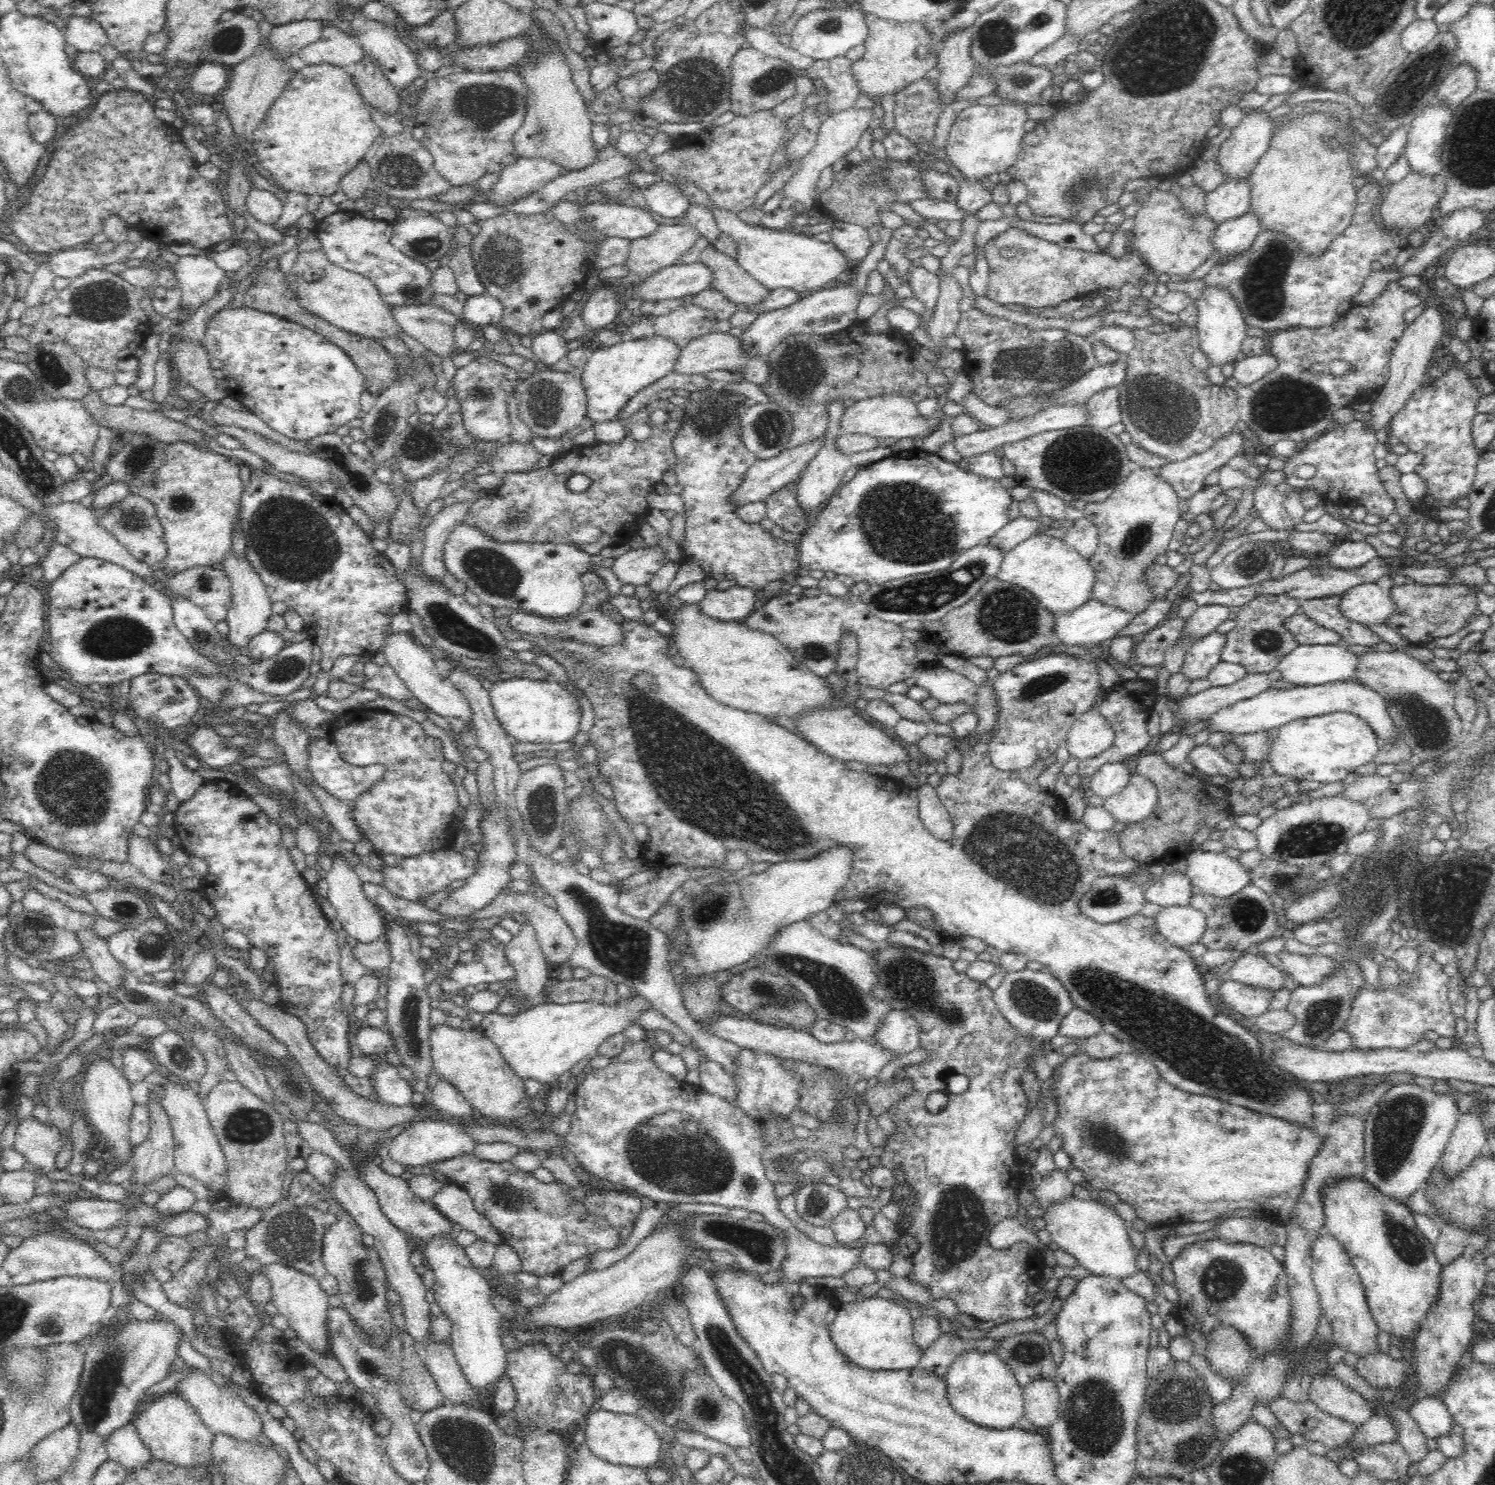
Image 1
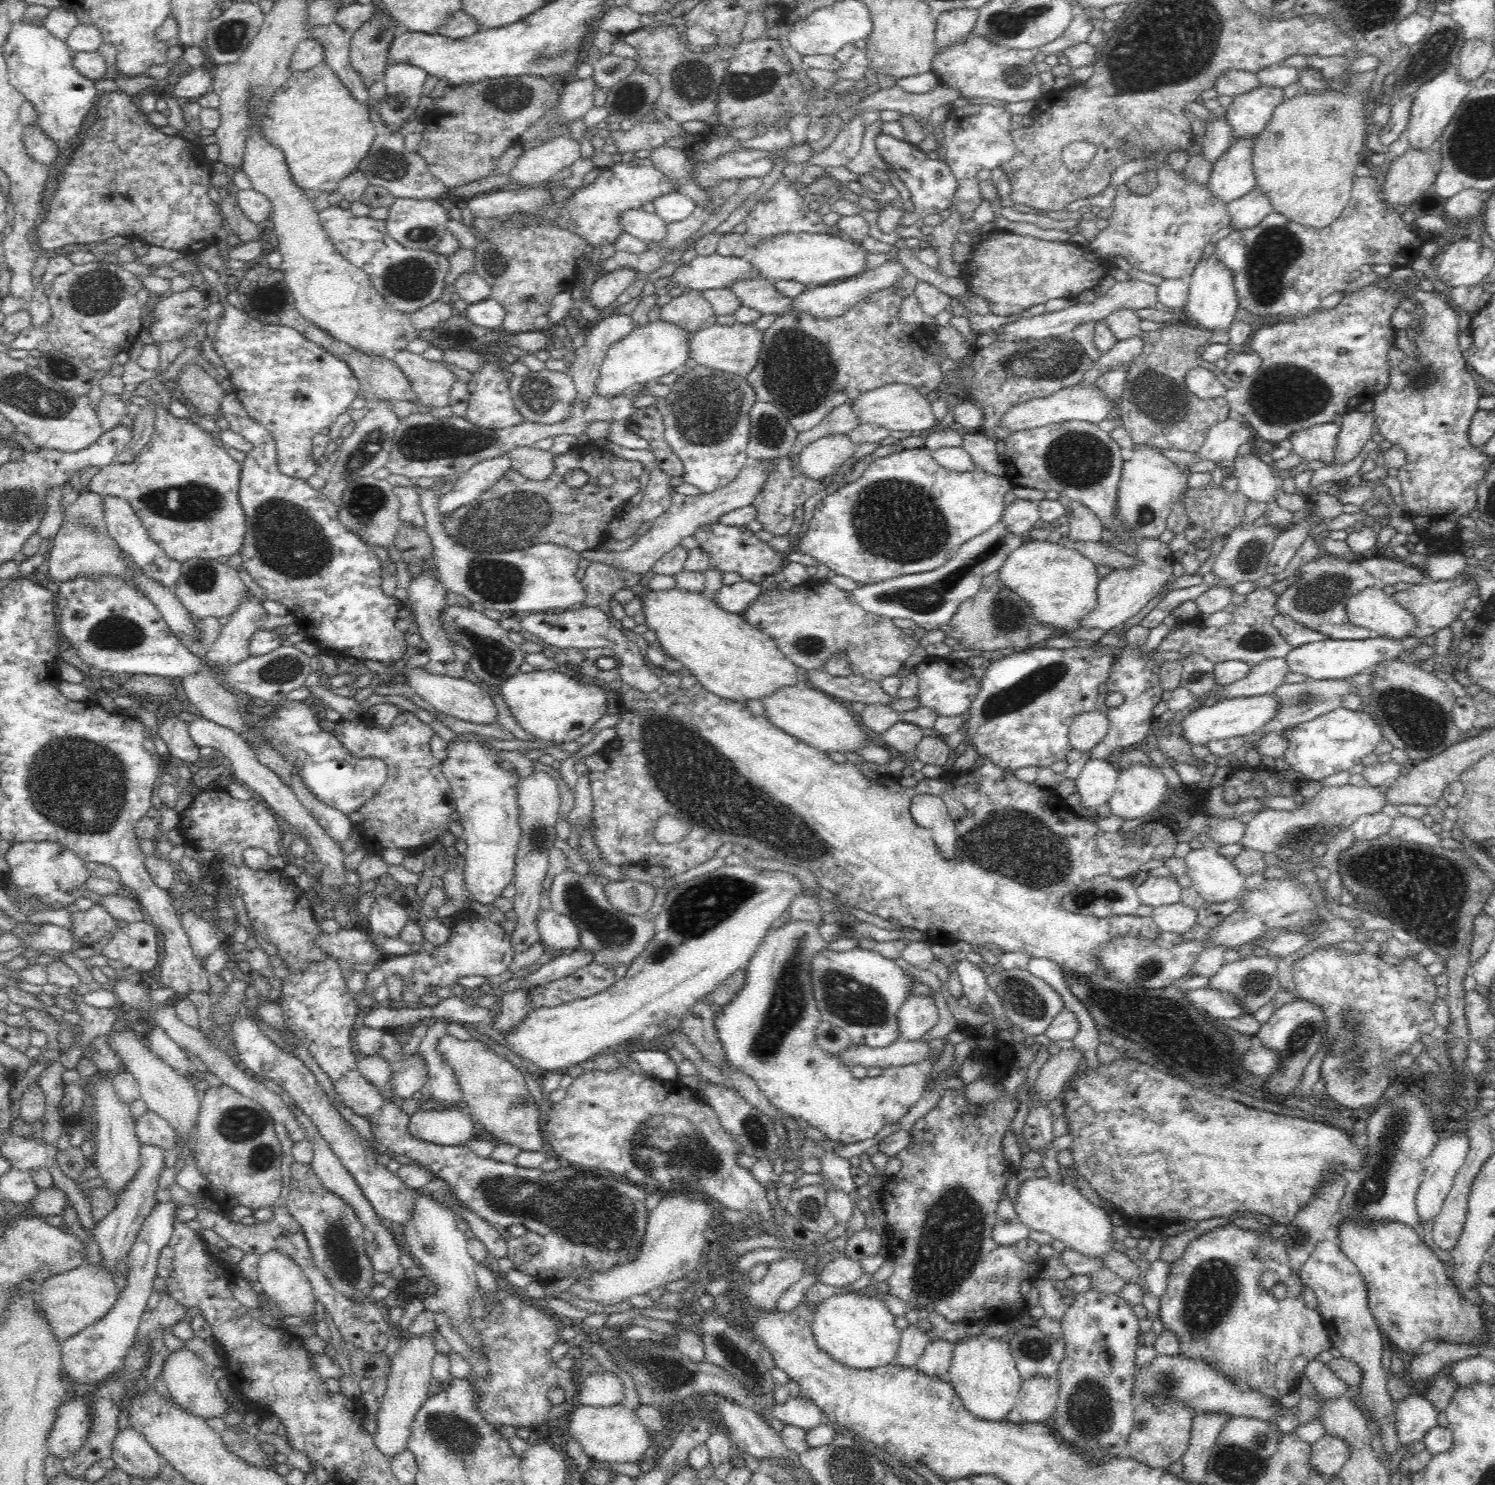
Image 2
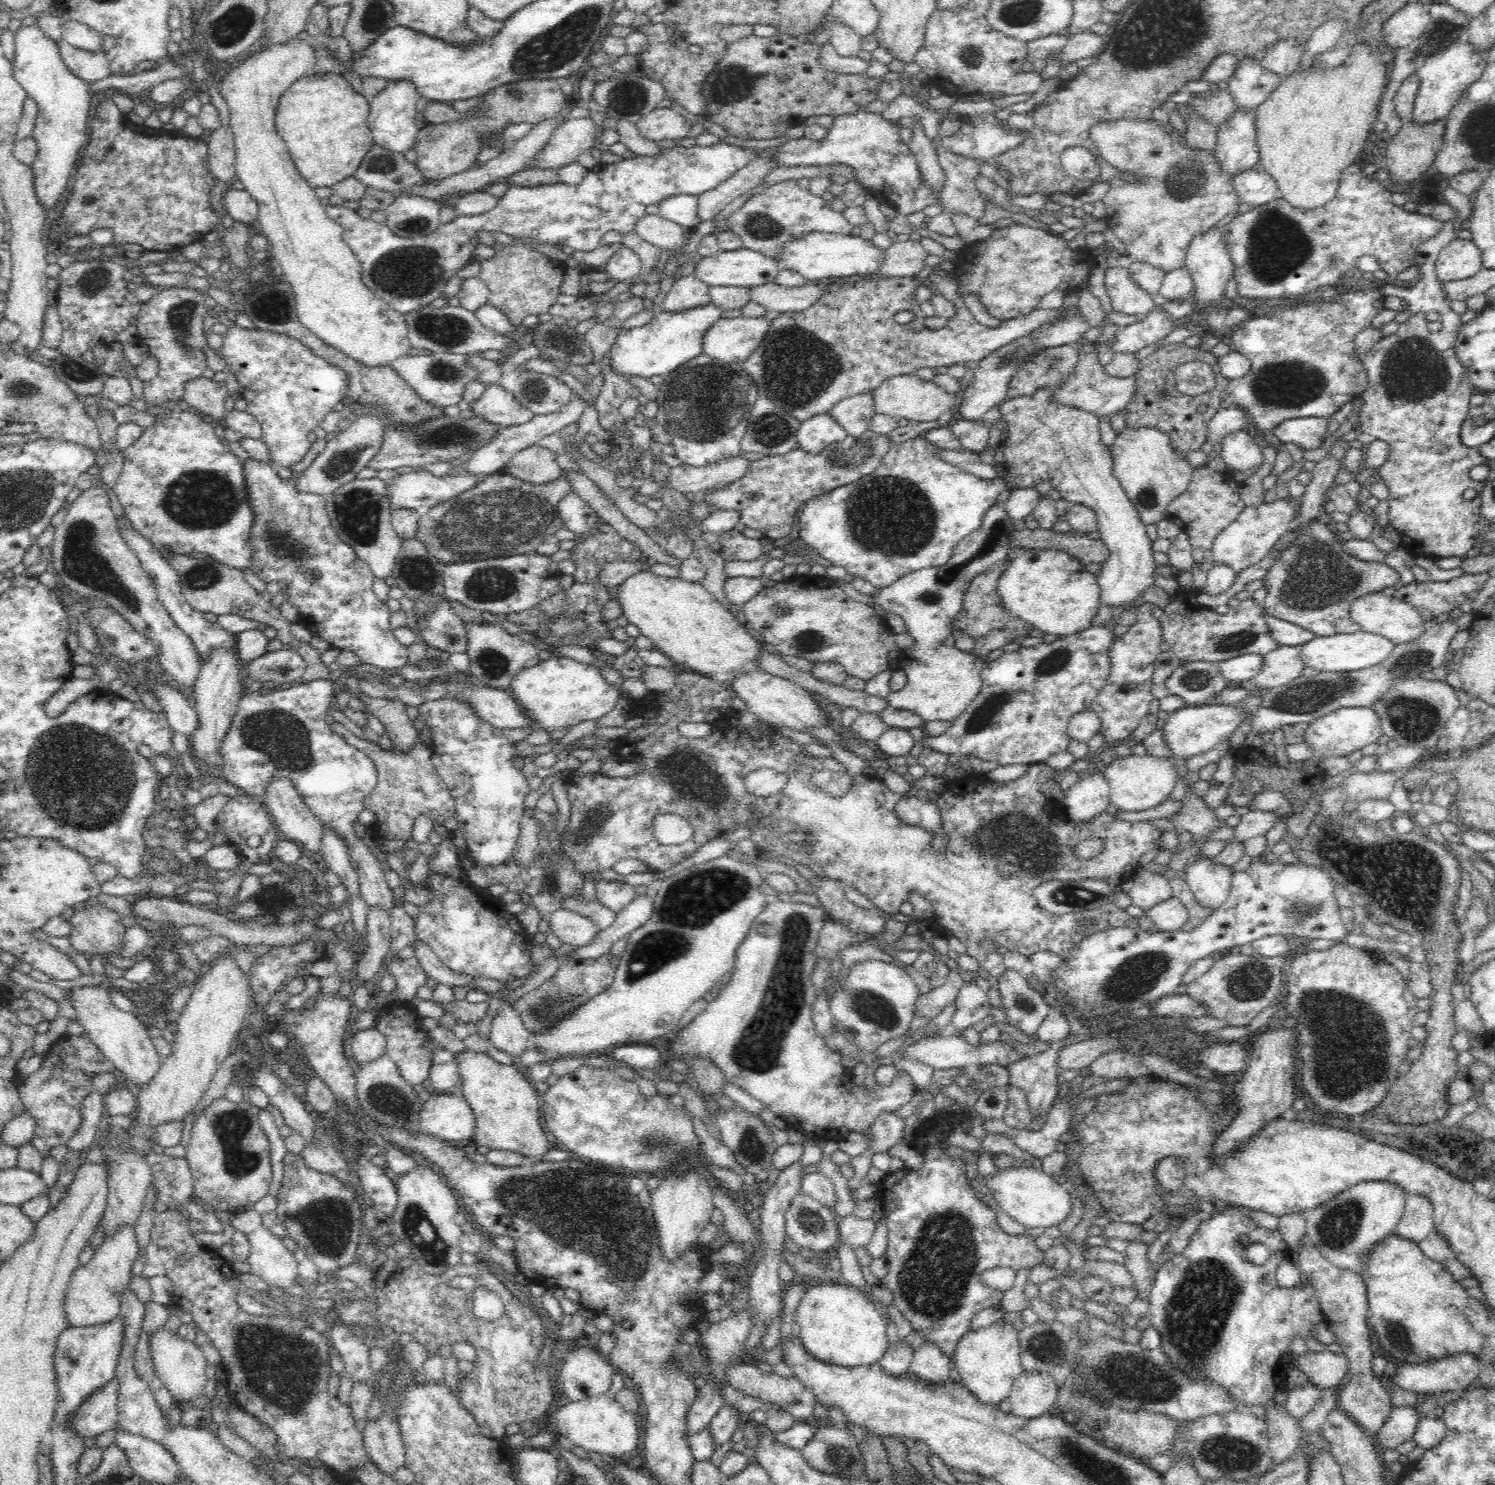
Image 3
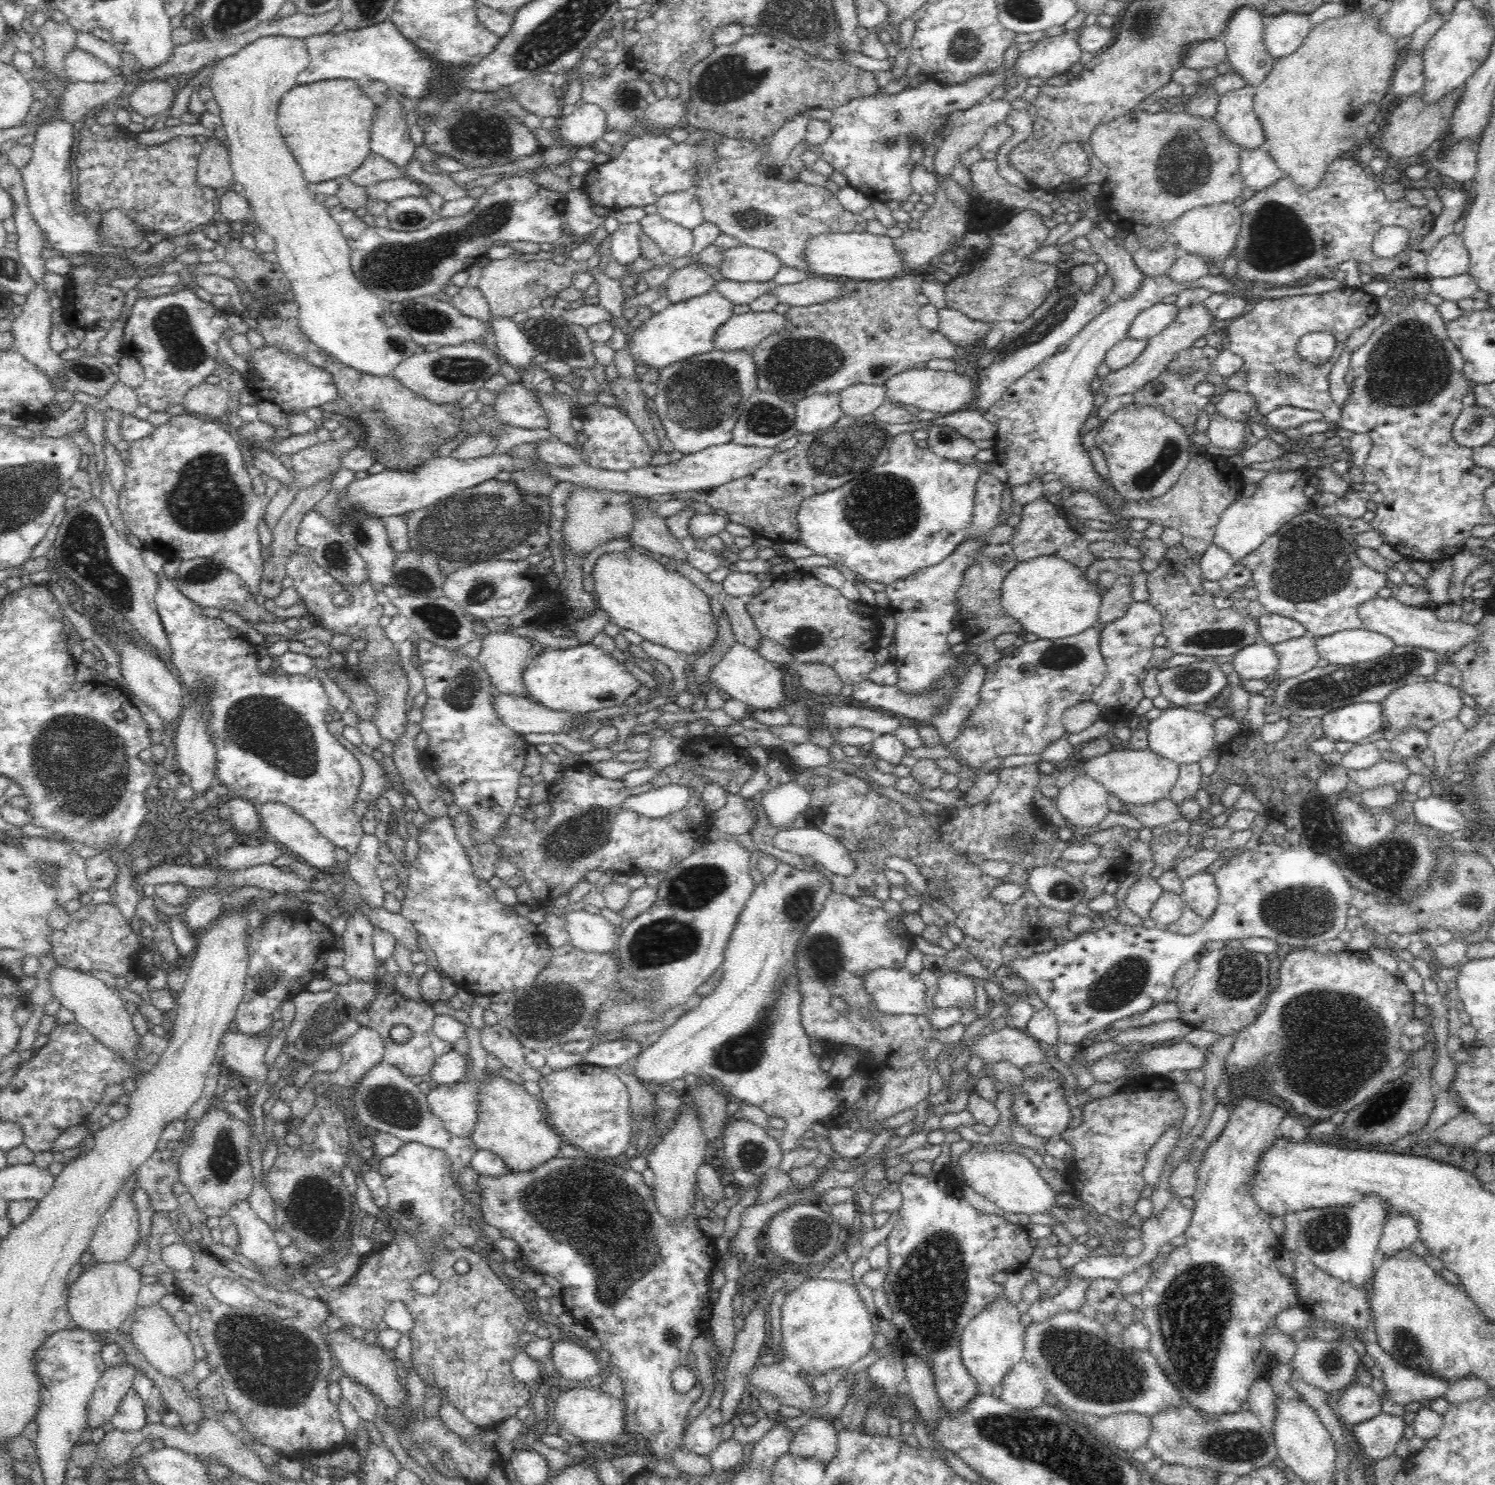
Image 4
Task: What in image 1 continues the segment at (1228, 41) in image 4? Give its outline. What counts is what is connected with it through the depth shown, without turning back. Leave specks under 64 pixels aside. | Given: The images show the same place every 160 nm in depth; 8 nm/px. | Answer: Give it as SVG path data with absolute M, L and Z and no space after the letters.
M1257 109L1246 111L1242 124L1232 130L1232 135L1223 143L1215 160L1218 161L1218 169L1222 173L1223 181L1248 181L1251 178L1254 167L1271 144L1273 138L1273 124L1266 118L1266 114Z

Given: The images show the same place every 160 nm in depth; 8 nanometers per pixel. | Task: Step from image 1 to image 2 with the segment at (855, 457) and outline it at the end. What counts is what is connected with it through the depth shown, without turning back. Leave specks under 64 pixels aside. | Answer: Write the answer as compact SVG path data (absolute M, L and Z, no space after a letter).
M846 435L822 437L809 444L796 462L809 480L822 482L836 476L856 454L857 447Z

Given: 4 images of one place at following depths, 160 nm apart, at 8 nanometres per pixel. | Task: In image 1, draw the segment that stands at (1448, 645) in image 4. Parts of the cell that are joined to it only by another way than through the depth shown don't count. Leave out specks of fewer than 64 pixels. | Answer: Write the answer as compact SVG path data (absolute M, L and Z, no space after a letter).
M1364 583L1347 590L1339 600L1339 613L1352 623L1367 626L1387 620L1394 602L1376 583Z

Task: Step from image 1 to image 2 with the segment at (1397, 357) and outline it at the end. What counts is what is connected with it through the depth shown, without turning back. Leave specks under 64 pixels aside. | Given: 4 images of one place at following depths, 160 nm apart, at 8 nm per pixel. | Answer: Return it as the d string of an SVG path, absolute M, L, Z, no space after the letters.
M1352 411L1343 415L1341 431L1338 435L1334 464L1343 465L1359 454L1362 447L1372 439L1376 430L1375 412Z

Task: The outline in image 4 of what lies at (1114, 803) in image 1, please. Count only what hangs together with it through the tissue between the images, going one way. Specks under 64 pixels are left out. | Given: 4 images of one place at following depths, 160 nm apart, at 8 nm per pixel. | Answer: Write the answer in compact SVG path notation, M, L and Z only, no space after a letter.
M1119 748L1116 752L1110 752L1098 758L1088 759L1085 764L1079 764L1086 774L1097 780L1107 790L1120 799L1122 804L1132 806L1144 806L1155 803L1157 800L1168 799L1169 792L1177 782L1179 765L1172 760L1163 758L1148 750L1134 750Z

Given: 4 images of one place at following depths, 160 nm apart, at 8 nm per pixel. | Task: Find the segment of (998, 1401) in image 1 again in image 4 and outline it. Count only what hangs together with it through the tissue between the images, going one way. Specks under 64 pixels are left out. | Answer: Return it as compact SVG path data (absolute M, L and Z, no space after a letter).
M1002 1295L995 1303L975 1316L961 1334L960 1358L966 1371L976 1381L981 1392L992 1392L1000 1386L1006 1375L1023 1360L1025 1326L1015 1305L1008 1305Z

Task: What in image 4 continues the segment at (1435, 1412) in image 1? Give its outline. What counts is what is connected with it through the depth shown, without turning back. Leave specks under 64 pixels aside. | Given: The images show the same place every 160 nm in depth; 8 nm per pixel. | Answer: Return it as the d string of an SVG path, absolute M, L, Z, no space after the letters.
M1382 1412L1354 1426L1354 1441L1364 1457L1382 1459L1394 1454L1406 1427L1402 1416Z

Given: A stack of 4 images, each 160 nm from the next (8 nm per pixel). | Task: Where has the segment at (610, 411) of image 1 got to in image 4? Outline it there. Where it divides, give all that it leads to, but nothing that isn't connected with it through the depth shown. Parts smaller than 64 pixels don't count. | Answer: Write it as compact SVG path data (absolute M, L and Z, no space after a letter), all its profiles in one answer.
M715 289L681 303L670 304L632 330L627 344L630 357L636 365L661 368L714 350L712 340L718 328L732 316L732 303Z

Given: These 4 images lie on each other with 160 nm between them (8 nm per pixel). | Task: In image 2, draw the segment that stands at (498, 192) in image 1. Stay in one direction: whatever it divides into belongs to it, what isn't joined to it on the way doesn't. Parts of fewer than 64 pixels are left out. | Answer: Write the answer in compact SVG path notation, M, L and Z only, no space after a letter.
M558 138L558 140L550 142L550 144L525 150L517 158L517 161L508 173L510 183L514 183L516 188L521 188L552 181L560 170L564 170L564 168L568 168L568 166L576 162L577 158L581 155L580 148L579 143L572 138Z

